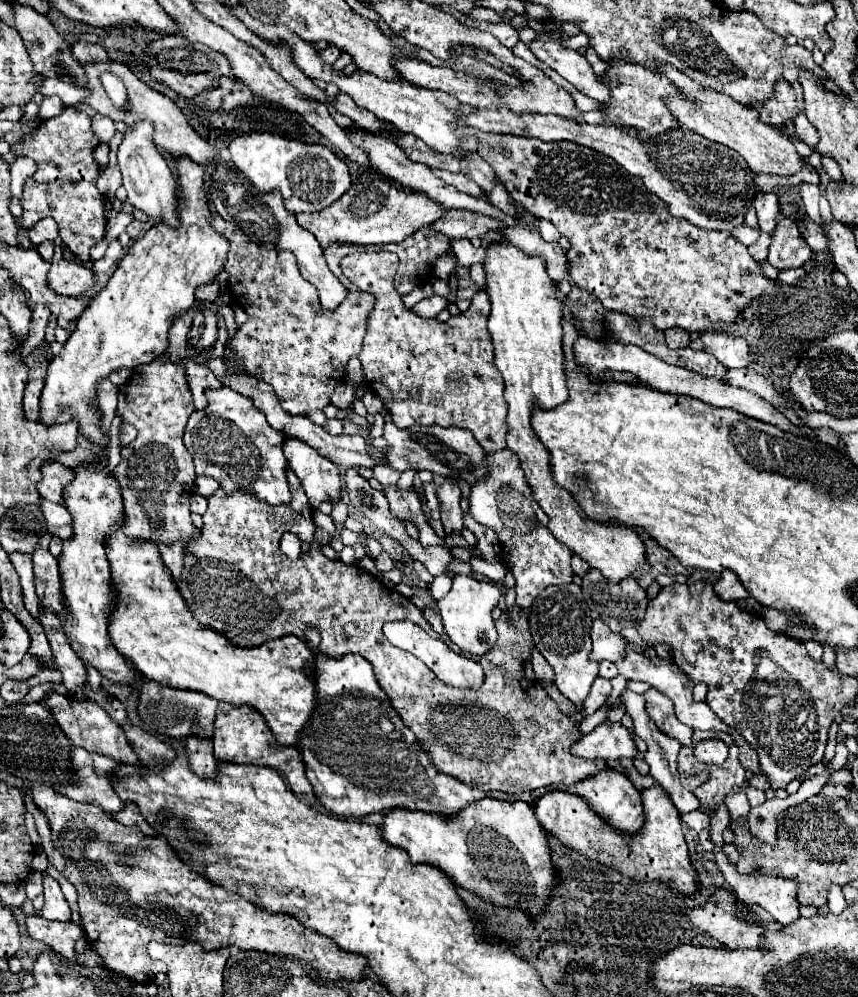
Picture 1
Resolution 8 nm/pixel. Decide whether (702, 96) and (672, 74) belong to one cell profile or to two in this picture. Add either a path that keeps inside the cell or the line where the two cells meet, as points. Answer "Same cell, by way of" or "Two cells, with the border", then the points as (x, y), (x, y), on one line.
Same cell, by way of (687, 84)

